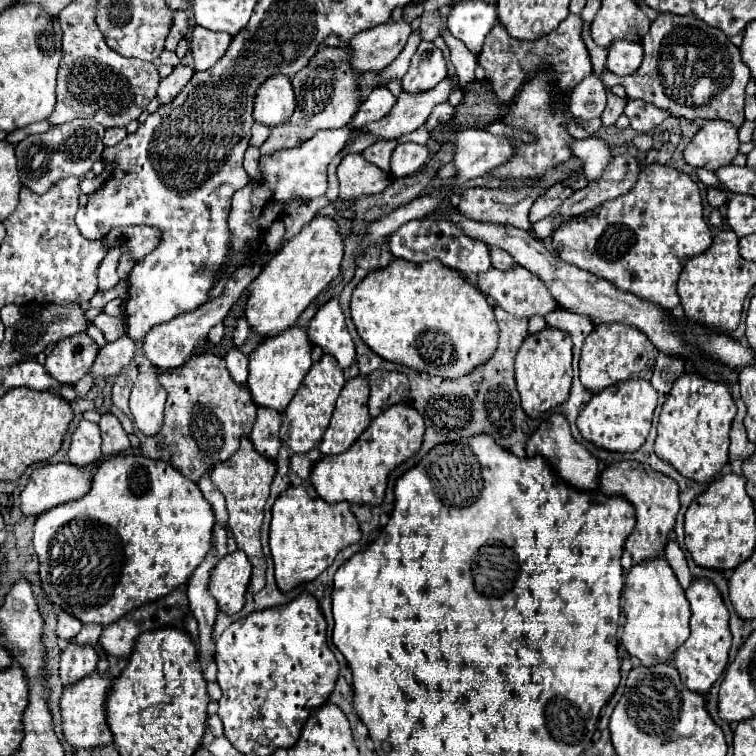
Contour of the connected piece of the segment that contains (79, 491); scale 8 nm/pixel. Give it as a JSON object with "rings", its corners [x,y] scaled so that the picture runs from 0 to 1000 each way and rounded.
{"rings":[[[87,611],[53,616],[42,624],[42,630],[37,632],[37,640],[26,651],[26,675],[32,683],[40,683],[40,680],[48,683],[48,680],[69,675],[79,667],[103,661],[106,656],[111,656],[119,648],[119,635],[122,635],[122,622],[116,622],[116,619],[98,619],[95,614],[87,614]]]}

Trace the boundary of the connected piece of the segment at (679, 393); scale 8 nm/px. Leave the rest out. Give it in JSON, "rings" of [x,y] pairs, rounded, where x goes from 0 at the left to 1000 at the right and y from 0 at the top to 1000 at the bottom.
{"rings":[[[926,492],[899,497],[870,550],[865,598],[918,638],[939,638],[963,611],[963,571],[974,550],[974,532],[960,505],[944,505]]]}

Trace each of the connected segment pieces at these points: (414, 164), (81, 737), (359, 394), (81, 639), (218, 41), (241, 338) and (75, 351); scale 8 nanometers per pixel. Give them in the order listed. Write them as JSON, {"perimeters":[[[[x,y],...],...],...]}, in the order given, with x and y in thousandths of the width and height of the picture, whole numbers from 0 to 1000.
{"perimeters":[[[[537,188],[537,190],[526,190],[524,198],[519,201],[519,212],[516,212],[516,233],[519,235],[537,235],[550,230],[566,212],[566,196],[548,190],[548,188]]],[[[122,889],[119,894],[108,897],[98,907],[87,907],[85,918],[79,923],[79,937],[82,937],[82,966],[85,976],[95,989],[111,989],[111,992],[124,992],[124,989],[138,989],[148,984],[148,971],[140,960],[140,947],[138,947],[138,923],[140,915],[148,905],[146,894],[135,894],[130,889]]],[[[471,497],[455,508],[437,563],[423,585],[426,601],[439,603],[460,595],[466,585],[484,569],[492,556],[487,548],[487,521],[487,503],[479,497]]],[[[111,825],[108,833],[103,836],[103,841],[98,841],[93,849],[106,852],[106,854],[127,854],[132,836],[135,836],[132,825]]],[[[257,34],[251,66],[257,74],[257,93],[275,93],[280,90],[299,69],[307,48],[299,42],[278,42],[275,37]]],[[[323,423],[323,426],[317,426],[317,429],[312,431],[312,437],[310,437],[310,458],[320,460],[323,452],[325,452],[325,447],[328,447],[328,442],[331,442],[331,431],[328,431],[328,426]]],[[[108,439],[77,452],[69,468],[61,471],[61,487],[66,487],[66,497],[74,503],[98,508],[119,489],[127,468],[130,455],[114,439]]]]}

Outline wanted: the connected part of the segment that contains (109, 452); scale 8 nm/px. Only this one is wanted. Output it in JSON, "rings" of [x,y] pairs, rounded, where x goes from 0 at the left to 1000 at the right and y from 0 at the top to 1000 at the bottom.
{"rings":[[[146,545],[135,548],[132,571],[135,571],[135,601],[138,603],[153,603],[172,593],[169,574],[164,571],[159,556],[151,548]]]}

